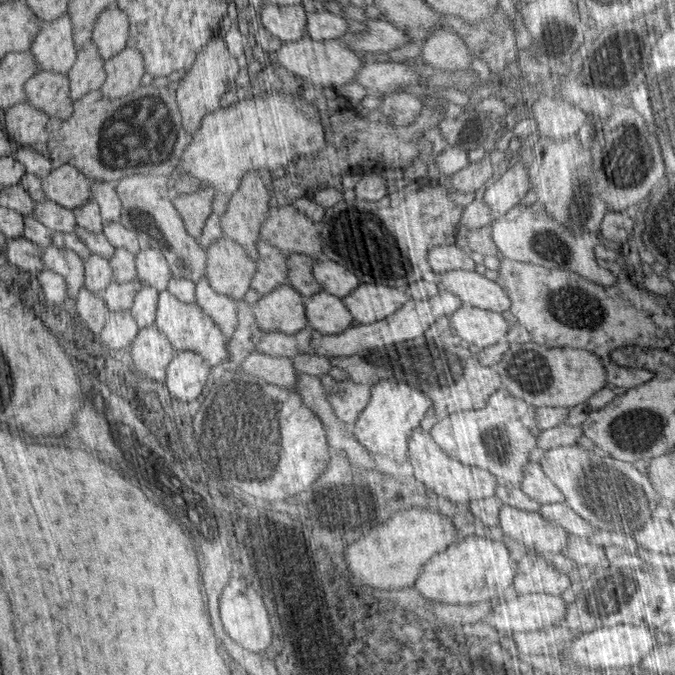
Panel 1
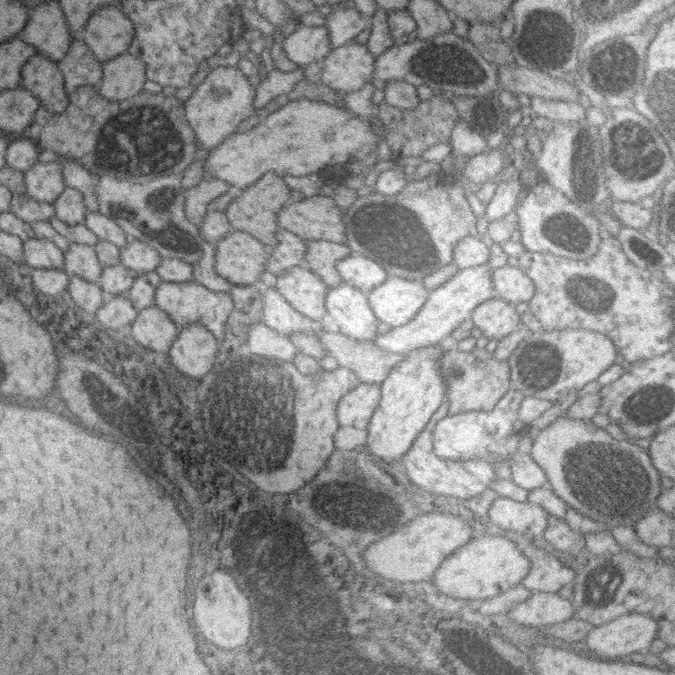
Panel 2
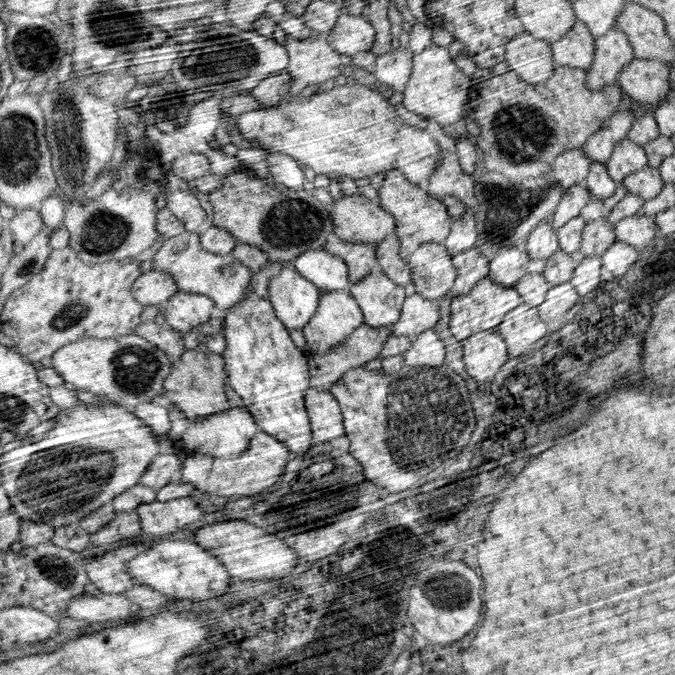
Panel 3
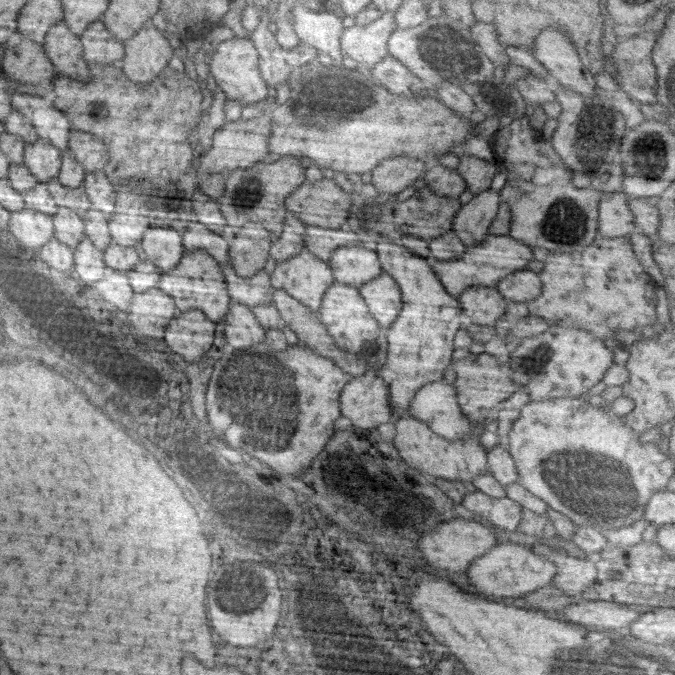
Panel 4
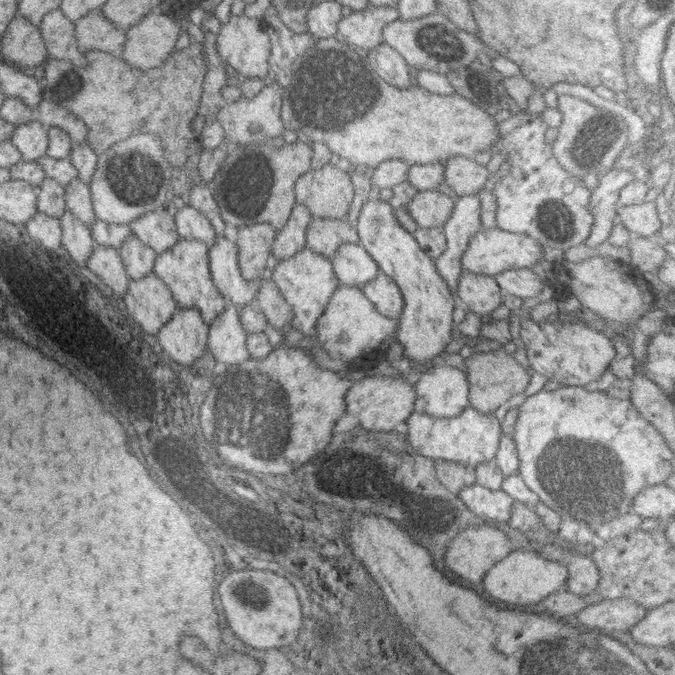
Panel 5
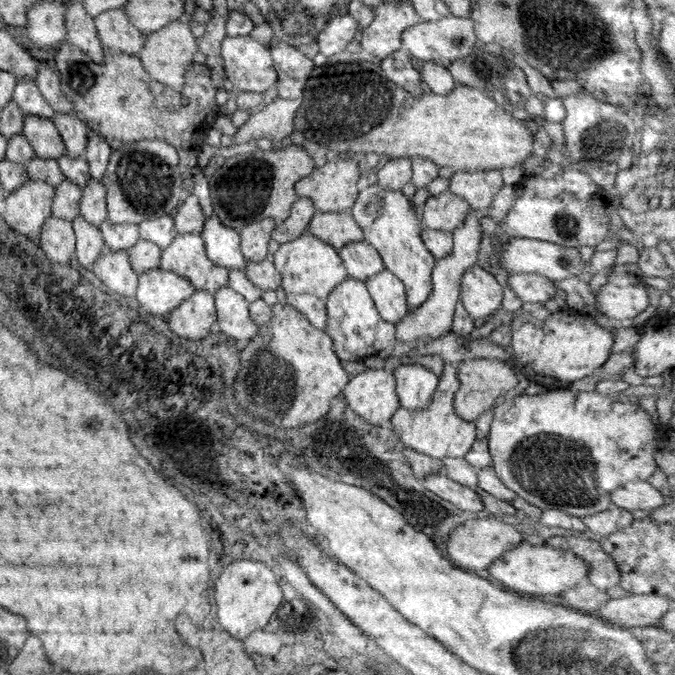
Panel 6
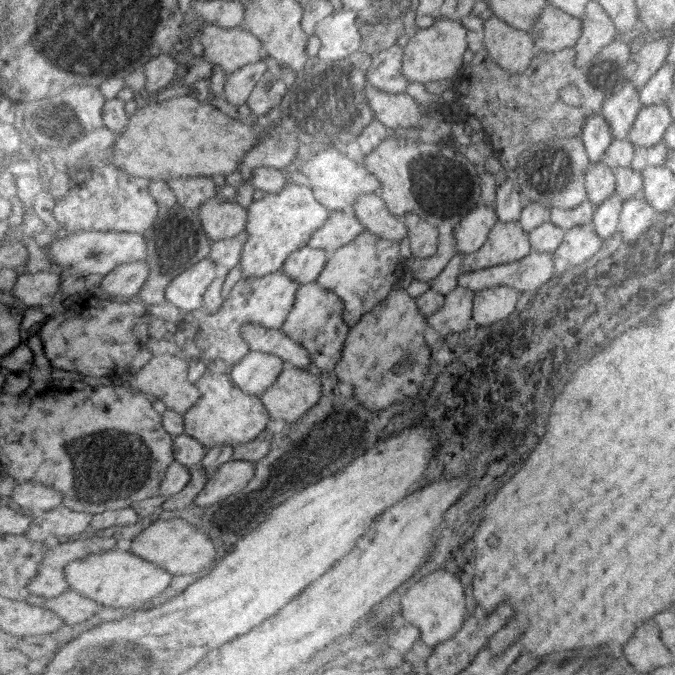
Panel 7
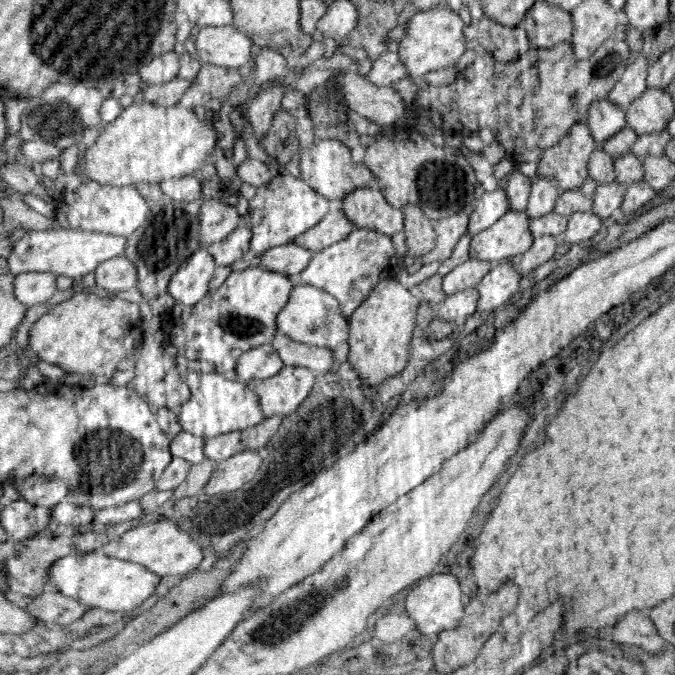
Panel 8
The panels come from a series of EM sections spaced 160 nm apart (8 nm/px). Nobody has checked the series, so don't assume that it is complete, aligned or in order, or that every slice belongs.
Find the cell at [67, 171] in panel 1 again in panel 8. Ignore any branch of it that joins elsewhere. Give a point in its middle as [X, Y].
[650, 113]

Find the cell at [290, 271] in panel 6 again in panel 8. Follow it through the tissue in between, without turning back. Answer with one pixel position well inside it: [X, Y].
[347, 270]

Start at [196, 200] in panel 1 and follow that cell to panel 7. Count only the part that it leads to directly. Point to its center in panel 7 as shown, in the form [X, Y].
[395, 111]

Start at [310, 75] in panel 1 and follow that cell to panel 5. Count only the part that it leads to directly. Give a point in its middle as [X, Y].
[366, 29]

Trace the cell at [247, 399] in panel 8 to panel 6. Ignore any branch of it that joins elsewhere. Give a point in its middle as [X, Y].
[438, 431]

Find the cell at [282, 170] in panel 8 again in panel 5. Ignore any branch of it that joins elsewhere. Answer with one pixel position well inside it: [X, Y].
[425, 326]

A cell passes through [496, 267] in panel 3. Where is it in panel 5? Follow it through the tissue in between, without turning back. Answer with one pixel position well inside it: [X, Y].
[157, 229]

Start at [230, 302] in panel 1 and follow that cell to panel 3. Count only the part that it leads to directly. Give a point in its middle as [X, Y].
[470, 268]

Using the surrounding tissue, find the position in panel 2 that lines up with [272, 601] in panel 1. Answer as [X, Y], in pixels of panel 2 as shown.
[253, 596]

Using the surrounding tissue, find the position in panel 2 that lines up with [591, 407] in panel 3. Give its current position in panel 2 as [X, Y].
[81, 398]

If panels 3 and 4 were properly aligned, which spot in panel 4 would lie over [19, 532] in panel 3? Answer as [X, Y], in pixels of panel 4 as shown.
[650, 541]

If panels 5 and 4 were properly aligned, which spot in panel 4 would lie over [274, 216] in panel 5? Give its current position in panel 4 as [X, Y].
[267, 217]

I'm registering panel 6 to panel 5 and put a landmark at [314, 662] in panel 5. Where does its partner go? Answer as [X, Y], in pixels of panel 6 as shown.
[297, 646]

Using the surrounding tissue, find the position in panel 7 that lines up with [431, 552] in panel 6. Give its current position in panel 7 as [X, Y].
[241, 554]

